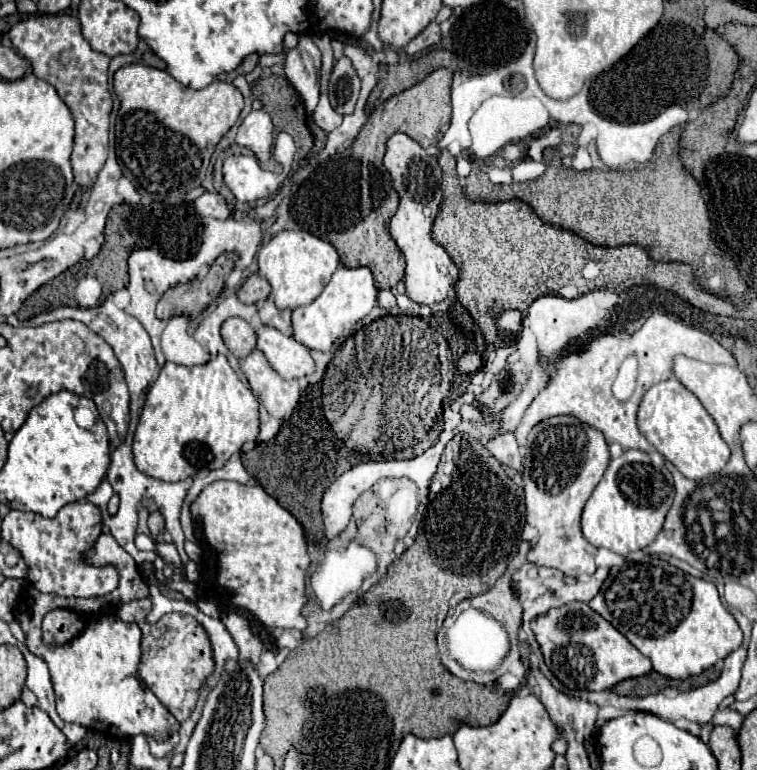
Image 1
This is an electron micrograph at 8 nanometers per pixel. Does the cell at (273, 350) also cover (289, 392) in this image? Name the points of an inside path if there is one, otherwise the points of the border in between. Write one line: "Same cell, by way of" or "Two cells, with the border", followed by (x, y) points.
Two cells, with the border (256, 350), (261, 351), (265, 355), (269, 365), (283, 379), (296, 379), (300, 381)

